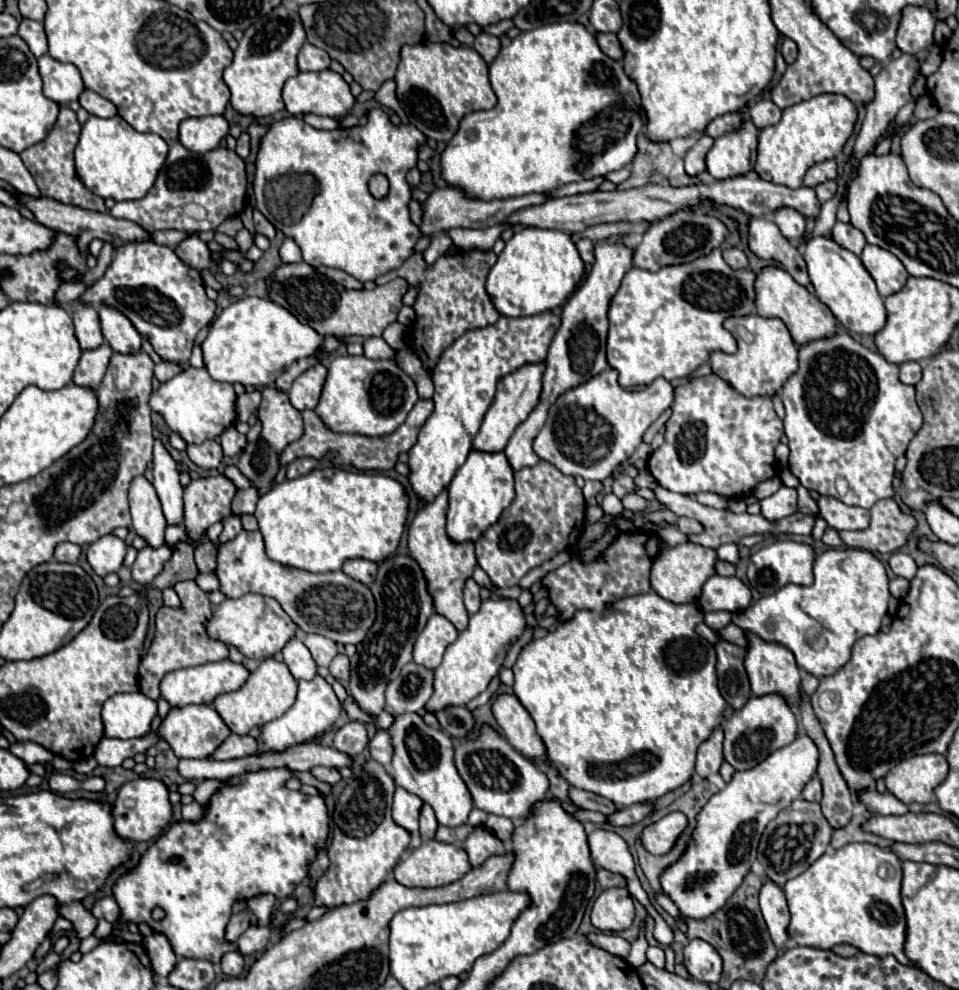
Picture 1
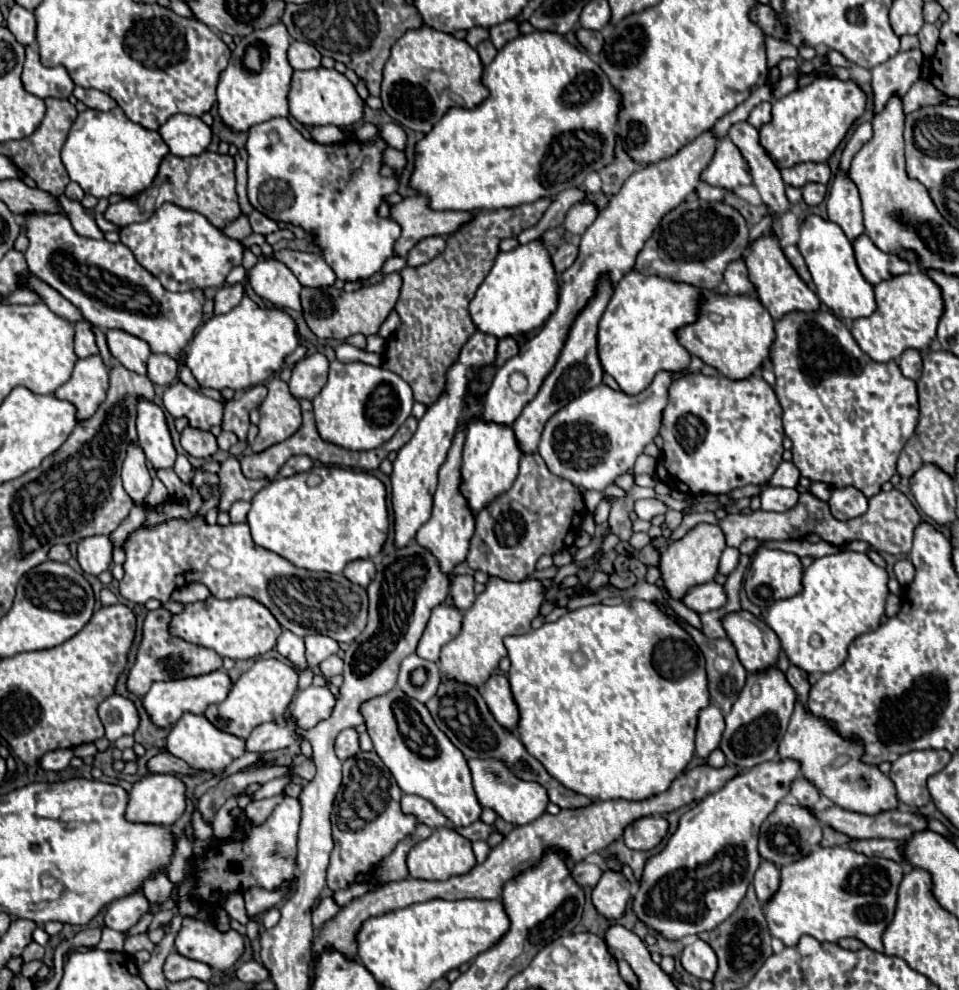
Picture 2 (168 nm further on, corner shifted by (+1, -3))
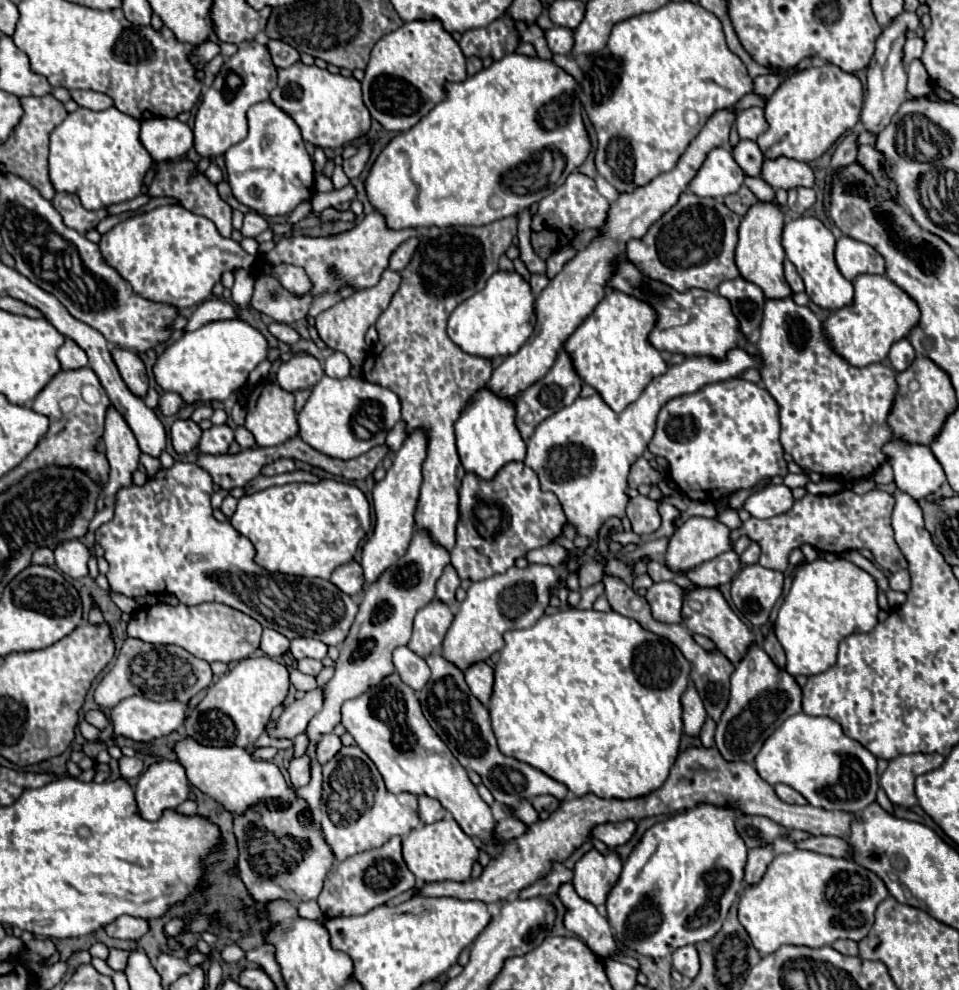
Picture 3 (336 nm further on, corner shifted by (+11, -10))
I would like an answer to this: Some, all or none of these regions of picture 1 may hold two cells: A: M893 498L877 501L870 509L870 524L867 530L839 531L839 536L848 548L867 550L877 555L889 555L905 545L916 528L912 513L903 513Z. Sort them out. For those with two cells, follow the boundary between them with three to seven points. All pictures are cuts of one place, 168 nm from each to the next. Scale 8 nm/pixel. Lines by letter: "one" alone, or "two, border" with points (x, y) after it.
A: one

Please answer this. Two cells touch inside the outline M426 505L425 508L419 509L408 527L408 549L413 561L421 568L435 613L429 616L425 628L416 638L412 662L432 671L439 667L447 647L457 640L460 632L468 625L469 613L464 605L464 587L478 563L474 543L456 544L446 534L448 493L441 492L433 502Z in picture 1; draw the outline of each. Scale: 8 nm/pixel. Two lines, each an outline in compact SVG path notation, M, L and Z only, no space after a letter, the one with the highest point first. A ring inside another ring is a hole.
M441 492L433 502L419 509L417 516L408 527L409 552L417 562L426 580L426 589L433 602L435 613L447 618L453 626L463 632L469 621L469 613L464 605L464 587L477 567L474 543L456 544L446 534L446 515L448 510L448 493Z
M434 613L429 616L425 628L416 638L412 650L412 662L423 666L426 670L435 670L442 662L445 650L460 632L445 617Z

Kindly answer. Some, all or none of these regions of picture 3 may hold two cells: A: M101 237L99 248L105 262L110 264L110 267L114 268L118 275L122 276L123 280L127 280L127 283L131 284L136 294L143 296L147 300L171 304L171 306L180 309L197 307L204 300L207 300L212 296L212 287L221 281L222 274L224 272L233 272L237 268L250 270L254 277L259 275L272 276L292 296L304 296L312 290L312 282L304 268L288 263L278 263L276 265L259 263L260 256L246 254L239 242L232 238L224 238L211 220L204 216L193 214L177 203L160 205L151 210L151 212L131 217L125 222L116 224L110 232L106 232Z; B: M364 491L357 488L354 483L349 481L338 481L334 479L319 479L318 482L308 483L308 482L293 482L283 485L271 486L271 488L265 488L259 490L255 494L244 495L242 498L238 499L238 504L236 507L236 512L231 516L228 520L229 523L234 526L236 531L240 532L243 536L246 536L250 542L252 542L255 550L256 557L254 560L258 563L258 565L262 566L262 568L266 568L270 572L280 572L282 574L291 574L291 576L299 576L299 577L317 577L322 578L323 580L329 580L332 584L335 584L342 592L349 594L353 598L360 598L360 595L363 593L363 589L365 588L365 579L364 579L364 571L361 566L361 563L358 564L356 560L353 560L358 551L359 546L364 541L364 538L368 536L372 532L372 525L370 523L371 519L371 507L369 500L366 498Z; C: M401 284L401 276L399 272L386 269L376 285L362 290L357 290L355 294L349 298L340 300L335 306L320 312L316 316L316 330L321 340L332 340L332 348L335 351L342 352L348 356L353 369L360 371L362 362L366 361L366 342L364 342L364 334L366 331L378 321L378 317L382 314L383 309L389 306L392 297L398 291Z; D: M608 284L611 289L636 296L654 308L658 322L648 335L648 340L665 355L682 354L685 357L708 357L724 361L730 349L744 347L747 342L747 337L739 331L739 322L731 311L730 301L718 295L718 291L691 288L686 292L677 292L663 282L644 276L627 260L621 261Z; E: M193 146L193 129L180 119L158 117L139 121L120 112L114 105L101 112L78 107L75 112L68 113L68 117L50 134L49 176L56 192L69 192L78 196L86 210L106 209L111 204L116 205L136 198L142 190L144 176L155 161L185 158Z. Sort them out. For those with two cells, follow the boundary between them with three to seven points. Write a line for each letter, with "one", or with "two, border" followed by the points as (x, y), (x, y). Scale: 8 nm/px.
A: one
B: two, border (352, 560), (340, 565), (329, 576), (329, 579)
C: one
D: one
E: two, border (141, 121), (139, 141), (154, 161)

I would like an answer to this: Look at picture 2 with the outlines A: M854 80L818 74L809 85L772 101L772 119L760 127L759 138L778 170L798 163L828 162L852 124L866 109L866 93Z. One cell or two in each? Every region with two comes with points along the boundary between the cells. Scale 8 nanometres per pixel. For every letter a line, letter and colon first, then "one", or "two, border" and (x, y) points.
A: one

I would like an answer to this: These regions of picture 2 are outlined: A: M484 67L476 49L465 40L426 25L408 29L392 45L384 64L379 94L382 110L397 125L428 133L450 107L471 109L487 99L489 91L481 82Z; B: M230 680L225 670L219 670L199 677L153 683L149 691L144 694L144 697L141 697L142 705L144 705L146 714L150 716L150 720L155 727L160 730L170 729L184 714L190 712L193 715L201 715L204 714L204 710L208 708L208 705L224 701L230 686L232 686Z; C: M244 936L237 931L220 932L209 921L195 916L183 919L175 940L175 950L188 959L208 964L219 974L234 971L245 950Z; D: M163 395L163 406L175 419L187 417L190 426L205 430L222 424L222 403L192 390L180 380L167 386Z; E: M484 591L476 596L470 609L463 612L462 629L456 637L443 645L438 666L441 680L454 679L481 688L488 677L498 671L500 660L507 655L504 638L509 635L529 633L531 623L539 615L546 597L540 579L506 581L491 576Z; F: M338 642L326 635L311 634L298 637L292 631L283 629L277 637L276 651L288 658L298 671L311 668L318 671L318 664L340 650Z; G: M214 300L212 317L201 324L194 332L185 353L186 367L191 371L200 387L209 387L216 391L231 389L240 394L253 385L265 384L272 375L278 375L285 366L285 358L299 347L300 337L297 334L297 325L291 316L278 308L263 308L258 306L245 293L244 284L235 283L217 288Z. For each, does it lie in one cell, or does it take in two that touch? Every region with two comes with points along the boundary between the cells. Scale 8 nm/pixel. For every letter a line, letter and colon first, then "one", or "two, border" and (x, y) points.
A: one
B: one
C: one
D: one
E: one
F: two, border (303, 638), (305, 660), (309, 667)
G: two, border (245, 293), (240, 302), (229, 311), (212, 315)

